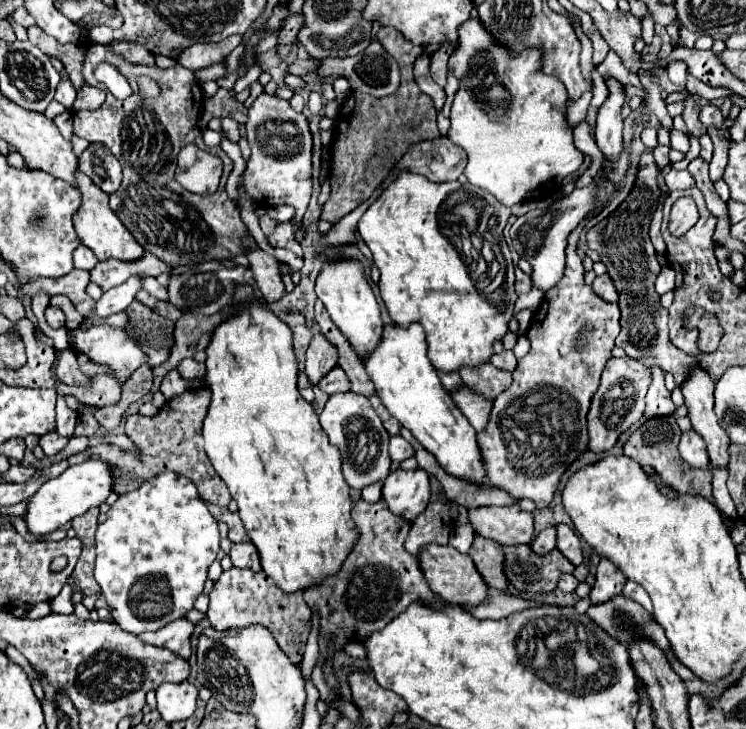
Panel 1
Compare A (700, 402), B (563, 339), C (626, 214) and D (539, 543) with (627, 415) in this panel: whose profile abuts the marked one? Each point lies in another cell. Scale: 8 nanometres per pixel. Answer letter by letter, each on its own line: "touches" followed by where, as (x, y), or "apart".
A: apart
B: touches (591, 399)
C: touches (637, 360)
D: apart

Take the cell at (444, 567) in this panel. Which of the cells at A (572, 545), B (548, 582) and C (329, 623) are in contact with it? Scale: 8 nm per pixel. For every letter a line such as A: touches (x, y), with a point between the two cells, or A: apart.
A: apart
B: apart
C: touches (427, 581)

